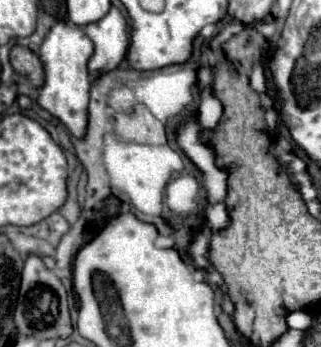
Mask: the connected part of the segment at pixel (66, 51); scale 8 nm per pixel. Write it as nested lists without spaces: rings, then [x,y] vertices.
[[[57,20],[45,34],[39,48],[39,58],[45,66],[45,84],[39,90],[39,104],[51,116],[59,118],[73,136],[81,138],[87,128],[87,104],[89,104],[89,72],[87,62],[93,54],[93,42],[79,26]]]

